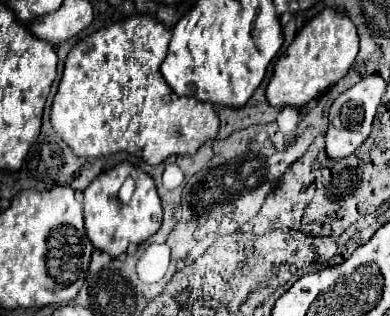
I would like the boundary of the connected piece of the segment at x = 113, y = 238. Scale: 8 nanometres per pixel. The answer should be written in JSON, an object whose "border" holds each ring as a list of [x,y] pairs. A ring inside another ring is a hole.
{"border":[[[121,162],[111,170],[105,170],[99,174],[83,192],[83,208],[85,208],[85,232],[93,246],[101,252],[107,252],[109,256],[123,254],[131,244],[141,244],[149,240],[163,222],[163,208],[157,194],[157,188],[153,184],[153,178],[145,174],[141,168],[135,168],[131,162]],[[131,176],[135,180],[135,192],[133,200],[129,204],[123,204],[119,200],[119,188],[123,180]]]}

